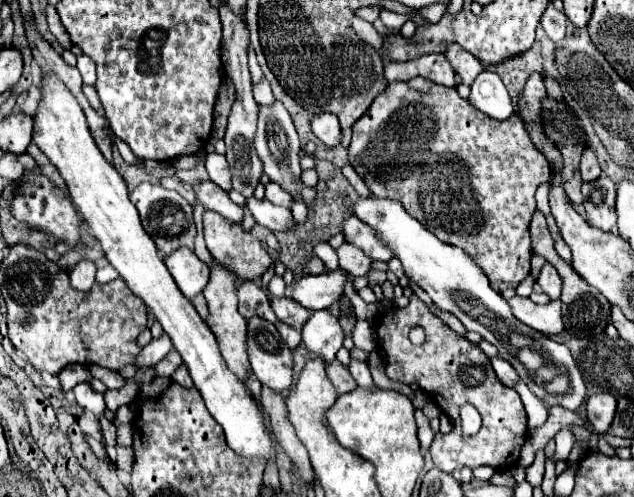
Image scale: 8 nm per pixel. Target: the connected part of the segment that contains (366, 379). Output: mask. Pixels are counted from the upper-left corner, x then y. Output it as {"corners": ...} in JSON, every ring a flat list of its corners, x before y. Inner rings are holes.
{"corners":[[350,359,350,365,348,365,352,377,356,379,358,387,364,387,364,389,372,389,374,387,374,381,372,381,372,375,368,371,368,363,366,361,358,361,358,359]]}

